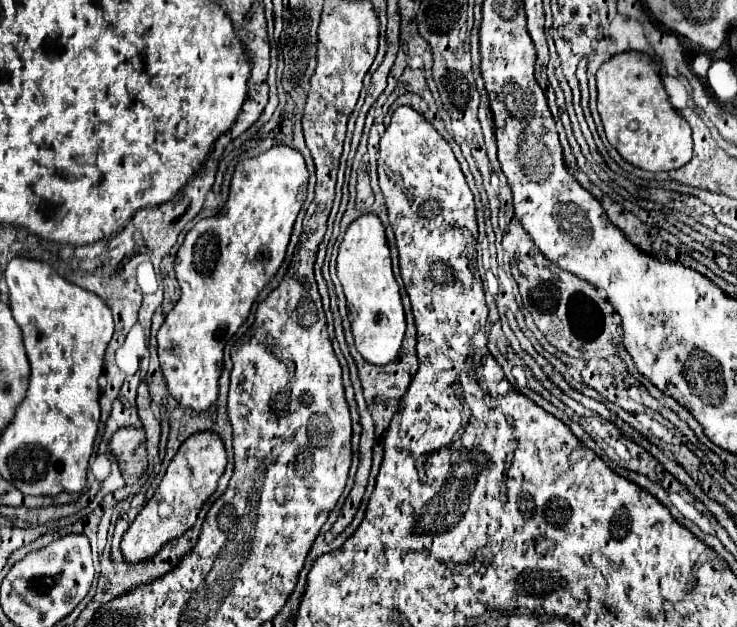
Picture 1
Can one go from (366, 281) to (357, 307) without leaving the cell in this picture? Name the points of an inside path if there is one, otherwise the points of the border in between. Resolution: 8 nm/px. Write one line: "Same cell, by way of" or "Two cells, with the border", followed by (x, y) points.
Same cell, by way of (360, 302)

